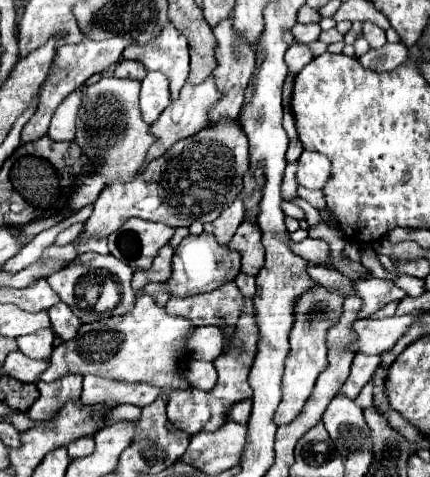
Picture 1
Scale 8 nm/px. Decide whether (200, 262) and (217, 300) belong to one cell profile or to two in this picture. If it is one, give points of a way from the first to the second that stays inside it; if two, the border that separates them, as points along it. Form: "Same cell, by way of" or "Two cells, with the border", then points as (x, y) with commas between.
Two cells, with the border (173, 296), (180, 298), (191, 297), (202, 293), (209, 293), (218, 290), (219, 288), (222, 288), (226, 283), (234, 282)

